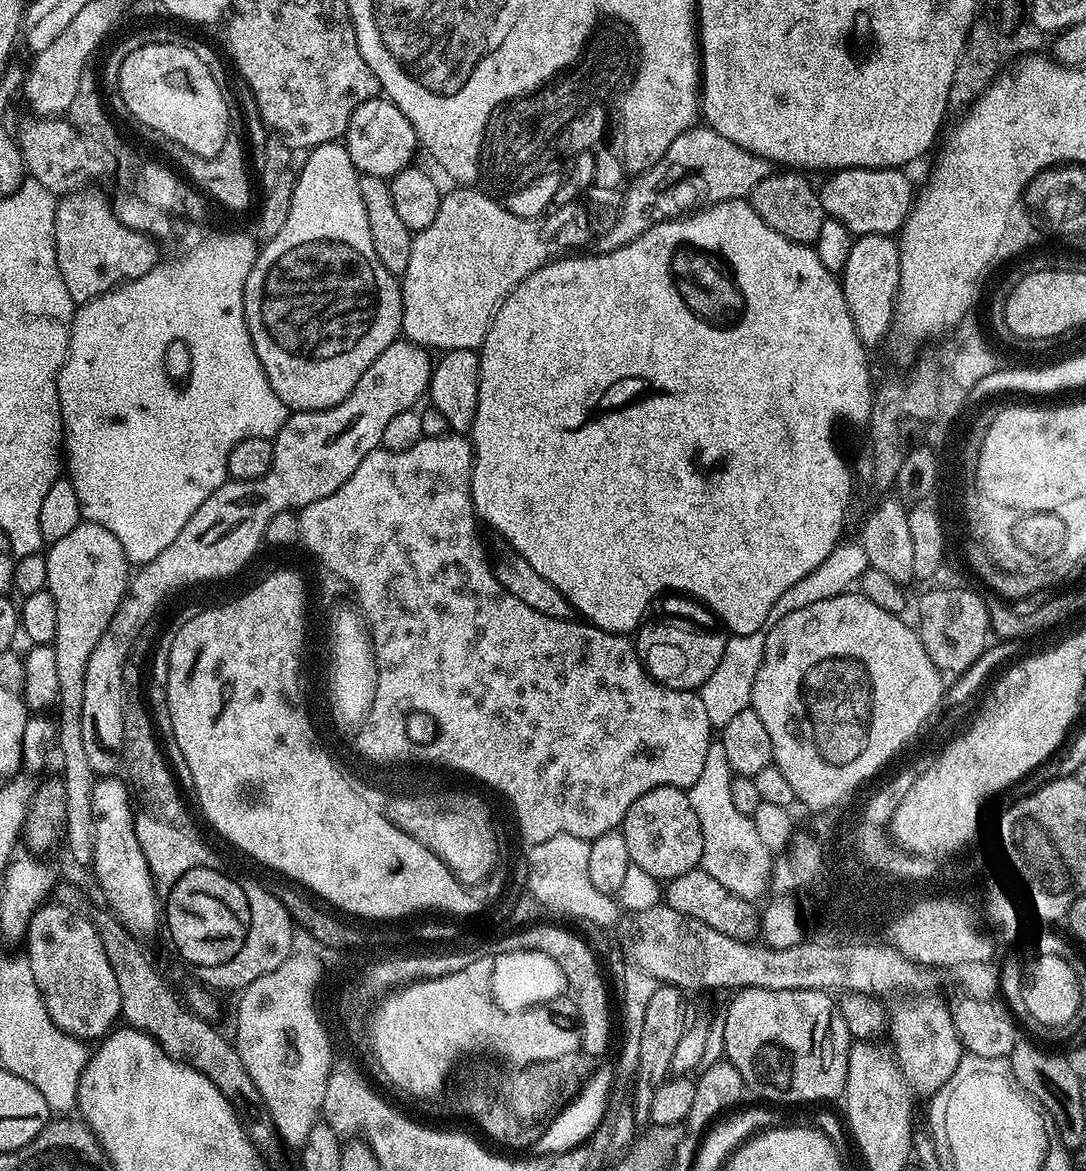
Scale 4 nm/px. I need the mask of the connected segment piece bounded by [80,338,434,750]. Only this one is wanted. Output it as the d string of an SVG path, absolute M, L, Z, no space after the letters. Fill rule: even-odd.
M398 338L358 378L354 390L342 402L338 402L329 408L314 410L313 412L293 411L288 421L280 427L272 440L272 461L266 474L257 480L225 480L194 514L178 530L178 538L166 546L158 554L158 558L151 564L145 564L139 569L140 572L131 577L130 594L125 595L120 601L114 618L108 623L108 628L102 634L98 646L90 654L90 662L86 662L86 674L84 675L84 689L82 690L82 710L80 722L84 725L84 731L89 737L92 736L104 748L120 750L123 746L122 710L124 709L124 663L128 660L128 651L131 650L131 640L144 628L144 623L156 612L156 607L167 598L171 592L184 588L187 584L204 584L207 580L220 580L223 576L232 576L239 568L244 568L252 560L252 555L262 548L264 531L270 526L270 518L279 512L290 512L310 506L310 502L318 502L318 498L326 498L358 470L358 462L366 458L375 448L381 447L380 439L382 430L386 430L386 422L394 418L394 414L402 414L413 407L412 404L419 396L423 397L428 390L428 383L432 380L434 360L429 349L421 348L419 344Z

